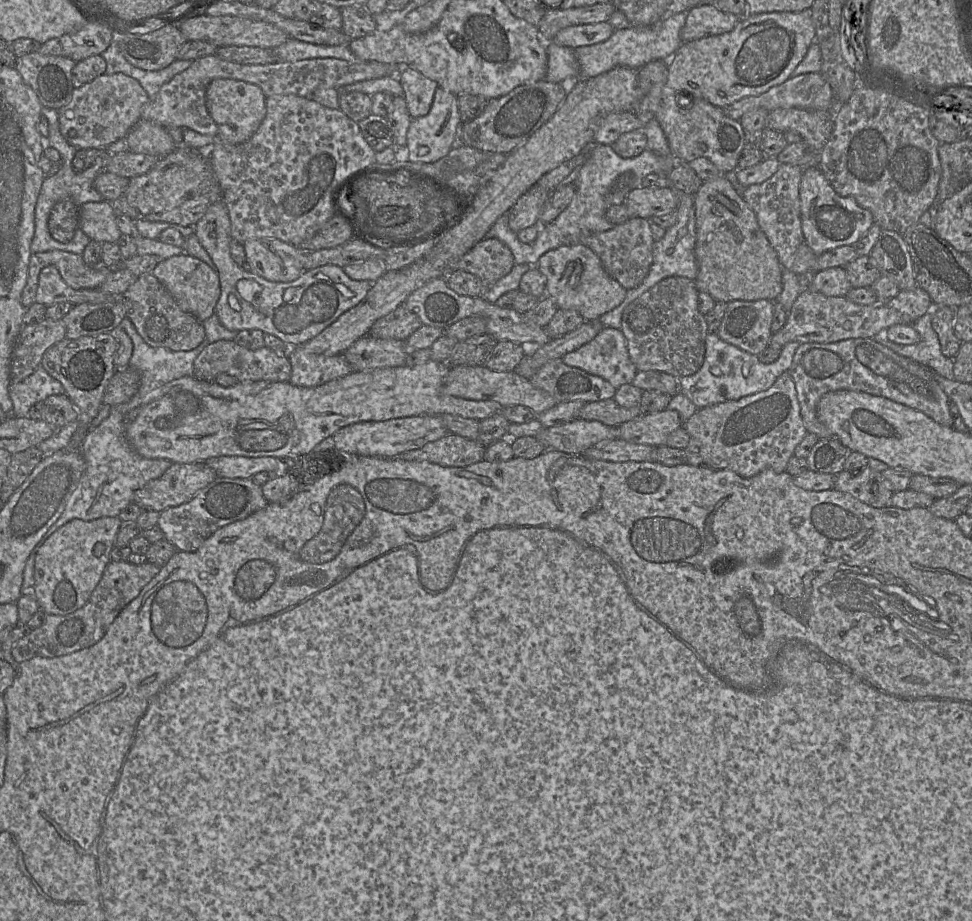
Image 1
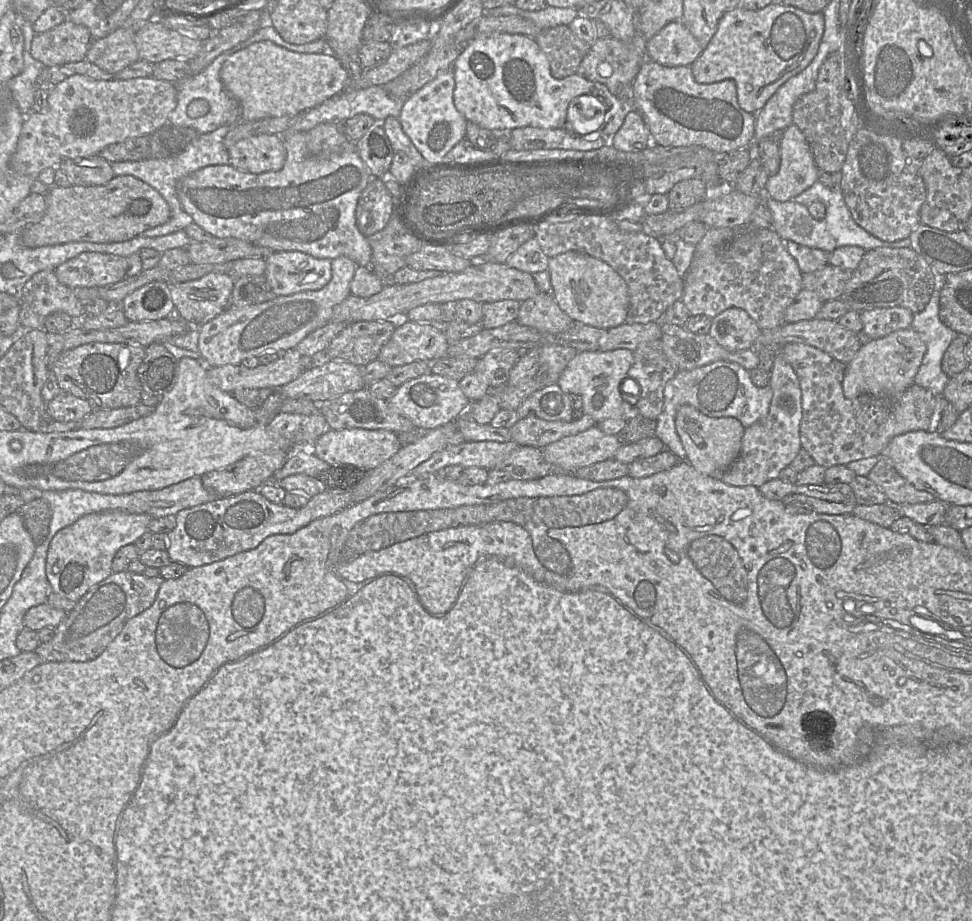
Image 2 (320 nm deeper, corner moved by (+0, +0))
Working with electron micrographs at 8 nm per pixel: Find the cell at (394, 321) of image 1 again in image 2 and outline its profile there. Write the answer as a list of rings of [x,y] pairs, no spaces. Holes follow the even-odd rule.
[[[396,320],[359,321],[348,324],[328,345],[327,358],[364,367],[378,358],[397,327]]]

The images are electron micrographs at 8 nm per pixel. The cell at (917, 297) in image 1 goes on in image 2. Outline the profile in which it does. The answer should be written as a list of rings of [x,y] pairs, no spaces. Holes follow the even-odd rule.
[[[904,307],[874,308],[860,312],[862,331],[869,339],[882,338],[894,331],[909,328],[914,313]]]

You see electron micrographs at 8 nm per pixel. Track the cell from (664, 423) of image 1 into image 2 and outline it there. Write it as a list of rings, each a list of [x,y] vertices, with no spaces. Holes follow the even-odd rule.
[[[597,425],[566,436],[542,448],[544,458],[563,473],[613,458],[623,445],[617,435],[605,434]]]

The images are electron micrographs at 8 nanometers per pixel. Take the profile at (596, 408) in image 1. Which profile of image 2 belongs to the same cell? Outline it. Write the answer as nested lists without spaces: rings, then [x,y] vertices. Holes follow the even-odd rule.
[[[583,414],[570,421],[548,421],[537,417],[519,419],[511,428],[511,440],[519,446],[543,448],[546,445],[589,429],[597,424],[596,420]]]

